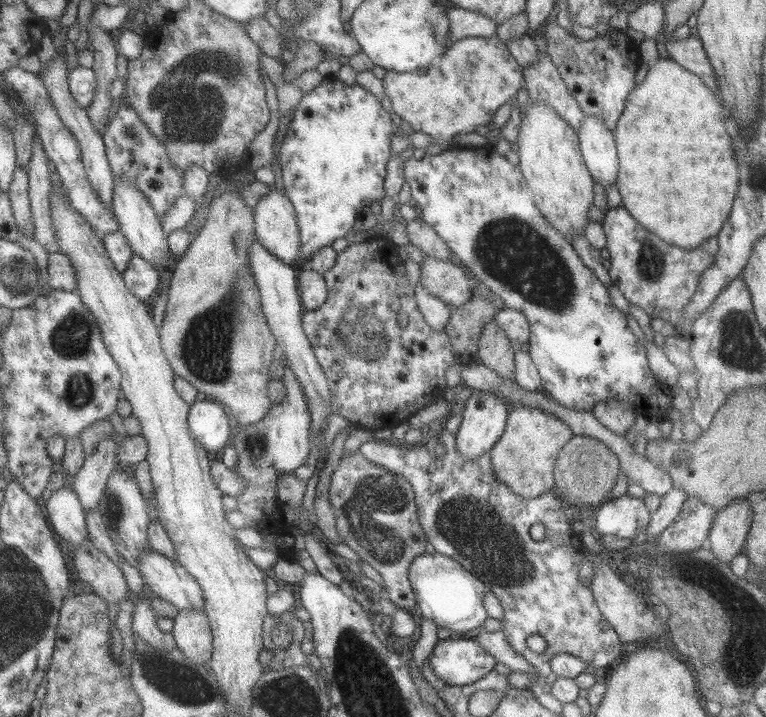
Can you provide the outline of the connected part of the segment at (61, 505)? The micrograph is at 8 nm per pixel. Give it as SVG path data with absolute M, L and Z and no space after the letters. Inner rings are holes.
M64 486L55 491L46 508L54 530L64 540L76 548L90 541L88 512L74 488Z

